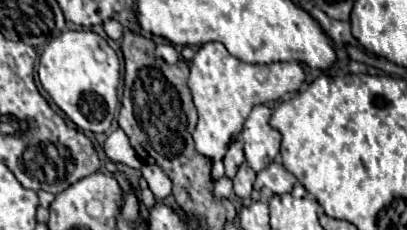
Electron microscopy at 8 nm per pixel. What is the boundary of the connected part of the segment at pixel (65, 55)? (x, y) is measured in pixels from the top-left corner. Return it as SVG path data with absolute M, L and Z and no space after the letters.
M68 30L54 38L40 56L38 78L50 100L82 132L102 134L110 128L119 107L120 64L116 52L96 32Z

